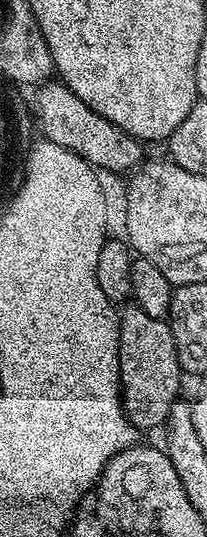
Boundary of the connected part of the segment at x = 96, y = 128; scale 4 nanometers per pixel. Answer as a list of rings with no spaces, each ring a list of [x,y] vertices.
[[[51,81],[38,88],[39,96],[33,103],[33,119],[43,130],[42,138],[48,143],[61,145],[61,149],[69,149],[77,153],[86,163],[103,171],[127,171],[131,173],[144,162],[144,144],[131,135],[125,135],[117,125],[105,121],[101,113],[93,113],[77,93],[73,93],[61,81]]]

